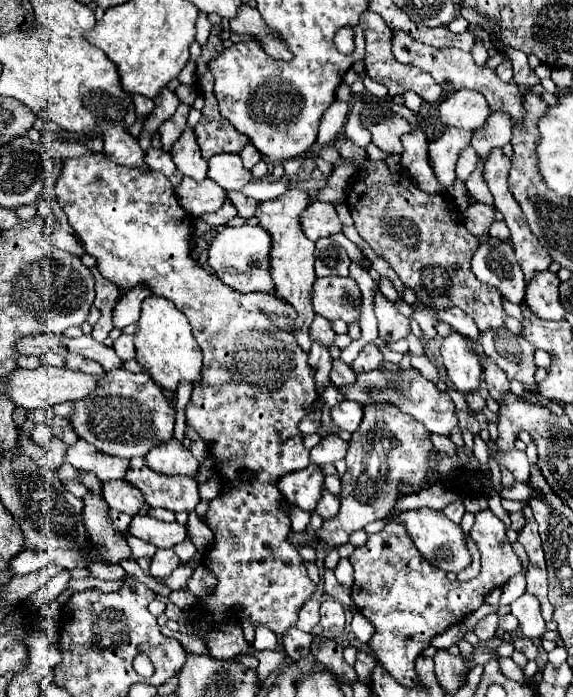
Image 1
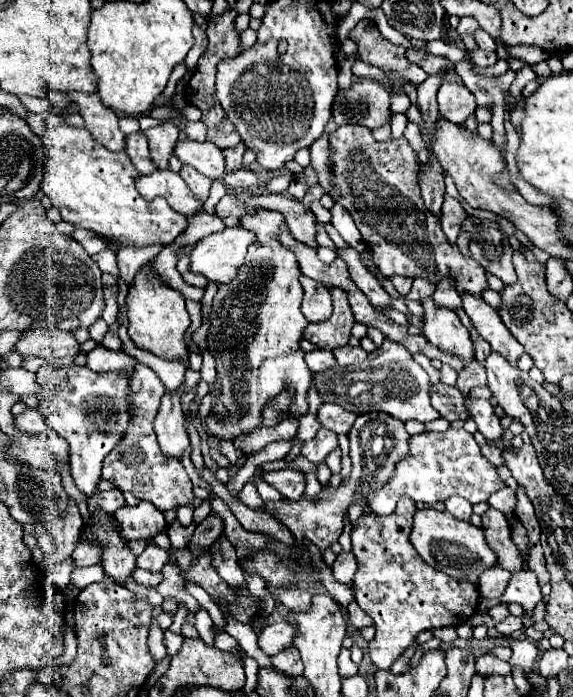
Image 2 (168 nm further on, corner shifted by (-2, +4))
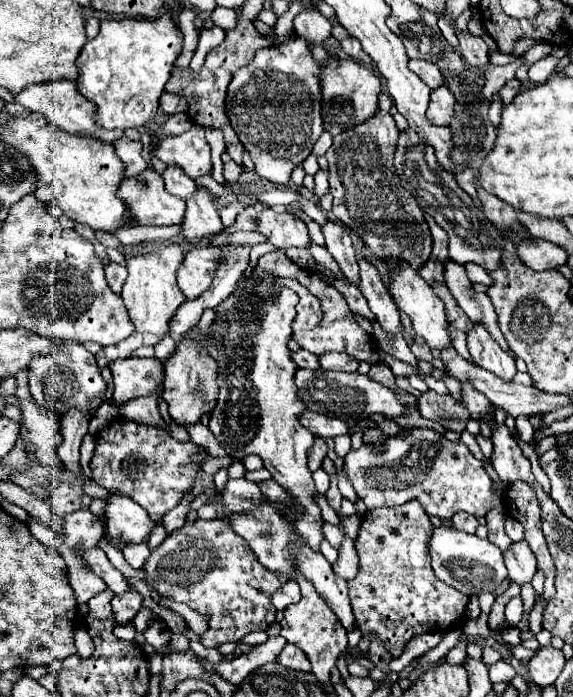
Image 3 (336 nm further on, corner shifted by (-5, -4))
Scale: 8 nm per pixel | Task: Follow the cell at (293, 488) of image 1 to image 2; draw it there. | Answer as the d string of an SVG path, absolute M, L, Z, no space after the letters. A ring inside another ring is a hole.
M287 468L287 470L277 470L277 472L265 472L263 480L289 500L297 500L305 492L305 474L299 470Z

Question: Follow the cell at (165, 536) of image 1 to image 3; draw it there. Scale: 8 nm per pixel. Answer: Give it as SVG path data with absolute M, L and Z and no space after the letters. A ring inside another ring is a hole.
M118 492L112 494L110 502L104 506L106 512L106 536L110 540L126 542L126 544L140 544L146 542L152 530L156 528L156 522L148 518L148 512L132 502L128 496L122 496Z

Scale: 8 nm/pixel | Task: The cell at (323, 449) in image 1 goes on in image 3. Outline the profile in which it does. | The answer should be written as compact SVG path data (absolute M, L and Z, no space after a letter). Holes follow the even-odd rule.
M316 438L312 450L308 450L308 468L314 472L322 466L322 460L328 456L328 444L322 438Z

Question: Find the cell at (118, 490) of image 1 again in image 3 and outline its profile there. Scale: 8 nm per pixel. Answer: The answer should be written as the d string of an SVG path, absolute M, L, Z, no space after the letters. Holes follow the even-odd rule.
M90 510L64 516L64 542L70 548L94 548L104 530L104 516L96 516Z

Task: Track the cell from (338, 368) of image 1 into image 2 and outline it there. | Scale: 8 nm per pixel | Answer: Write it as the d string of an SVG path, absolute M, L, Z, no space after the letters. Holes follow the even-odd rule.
M315 348L315 350L307 352L307 354L305 354L305 362L307 362L307 366L309 366L311 372L325 370L325 368L337 364L335 358L333 358L333 354L331 354L329 350L321 350L321 348Z

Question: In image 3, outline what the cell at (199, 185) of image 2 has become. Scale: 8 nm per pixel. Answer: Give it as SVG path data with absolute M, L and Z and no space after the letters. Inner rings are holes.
M198 188L196 194L186 202L186 216L182 226L184 238L194 246L208 246L206 236L222 230L218 208L208 188Z

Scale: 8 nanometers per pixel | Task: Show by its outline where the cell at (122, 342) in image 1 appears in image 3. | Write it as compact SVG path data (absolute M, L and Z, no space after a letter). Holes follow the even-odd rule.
M118 418L96 434L96 448L90 462L92 478L106 490L120 490L148 510L154 522L180 504L192 492L202 462L210 458L204 448L194 442L178 442L164 428Z

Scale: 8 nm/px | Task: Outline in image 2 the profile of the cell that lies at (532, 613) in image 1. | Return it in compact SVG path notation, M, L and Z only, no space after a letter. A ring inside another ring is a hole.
M519 570L519 572L515 572L515 574L511 576L509 586L507 586L507 590L505 590L503 596L497 599L481 597L477 609L479 611L489 610L498 604L498 602L517 602L517 604L523 606L525 616L529 618L531 612L533 612L533 608L535 608L535 604L537 604L541 598L543 598L543 596L541 596L541 590L539 590L539 584L537 584L535 574L533 574L531 570Z

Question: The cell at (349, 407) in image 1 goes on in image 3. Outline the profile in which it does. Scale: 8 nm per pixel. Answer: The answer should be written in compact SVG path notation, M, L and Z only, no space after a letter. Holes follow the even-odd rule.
M306 410L300 414L298 420L314 436L320 436L320 438L336 438L336 436L348 434L348 424L340 418L332 418L332 416L324 416L324 414L316 414L316 412Z

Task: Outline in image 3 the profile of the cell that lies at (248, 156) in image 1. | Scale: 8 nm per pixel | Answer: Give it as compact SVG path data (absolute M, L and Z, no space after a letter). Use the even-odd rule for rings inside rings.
M222 154L222 162L224 162L224 178L228 184L234 184L238 180L238 176L242 174L242 166L238 166L228 154Z

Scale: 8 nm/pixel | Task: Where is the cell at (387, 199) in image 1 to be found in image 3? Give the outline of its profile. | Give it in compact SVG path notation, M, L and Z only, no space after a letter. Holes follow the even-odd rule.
M380 110L368 122L334 136L334 144L326 152L326 158L330 162L330 168L328 168L330 194L334 196L332 212L338 222L342 222L344 226L348 226L352 232L360 236L366 250L370 250L380 262L384 262L384 254L396 254L396 258L404 258L404 262L420 270L432 254L432 234L422 208L418 206L416 198L402 188L396 168L392 164L398 136L400 136L400 130L396 128L394 118Z

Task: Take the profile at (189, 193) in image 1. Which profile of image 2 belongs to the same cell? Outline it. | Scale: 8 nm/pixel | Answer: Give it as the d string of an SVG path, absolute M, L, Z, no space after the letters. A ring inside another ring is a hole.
M155 170L147 176L139 176L139 178L135 178L135 184L137 184L139 194L147 202L153 202L153 198L161 196L169 202L169 206L173 210L177 210L185 216L191 216L193 212L197 212L203 206L201 202L197 202L193 198L193 194L189 194L185 180L171 170Z

